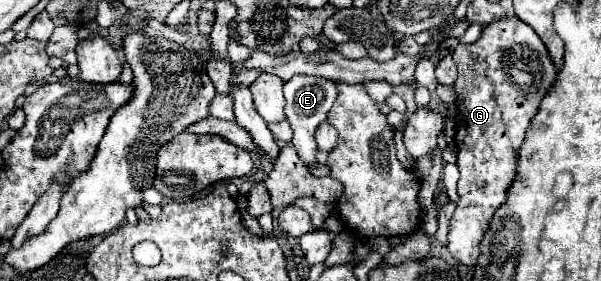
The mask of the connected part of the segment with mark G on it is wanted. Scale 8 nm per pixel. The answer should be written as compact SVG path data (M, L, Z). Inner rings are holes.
M517 17L499 19L495 23L489 23L475 43L471 43L471 45L463 43L463 45L455 47L453 61L457 63L457 71L459 71L459 77L455 81L455 91L457 91L455 143L458 148L456 164L461 173L459 183L457 183L457 193L461 199L451 217L447 249L463 265L475 265L477 257L479 257L479 241L489 227L493 211L499 205L503 205L505 191L515 177L517 149L523 143L523 137L525 137L531 117L537 113L541 97L547 93L547 87L553 85L557 69L555 69L543 41L539 39L539 35Z

